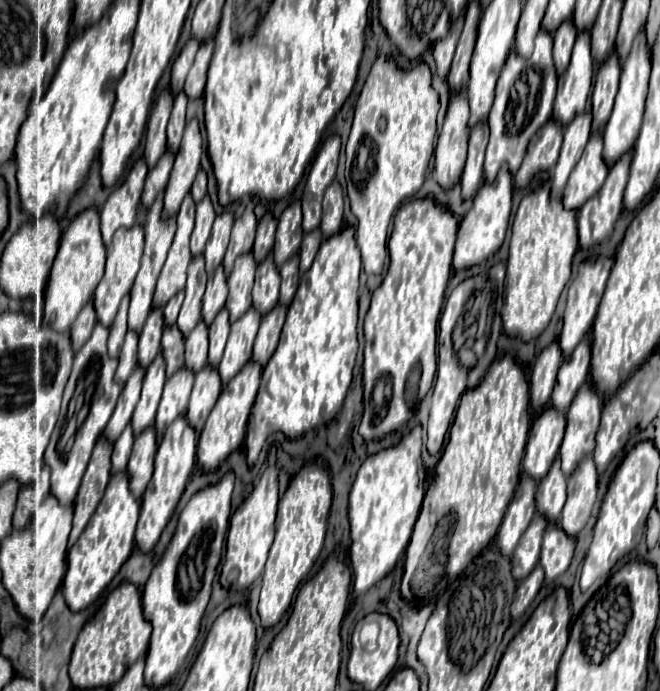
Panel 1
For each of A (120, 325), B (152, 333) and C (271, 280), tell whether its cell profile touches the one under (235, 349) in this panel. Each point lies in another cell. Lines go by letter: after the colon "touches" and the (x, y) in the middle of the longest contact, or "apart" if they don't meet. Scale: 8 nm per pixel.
A: apart
B: apart
C: touches (256, 311)

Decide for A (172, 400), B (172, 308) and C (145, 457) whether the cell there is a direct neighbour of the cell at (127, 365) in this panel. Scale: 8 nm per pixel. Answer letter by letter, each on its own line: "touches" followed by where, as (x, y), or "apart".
A: apart
B: apart
C: apart

